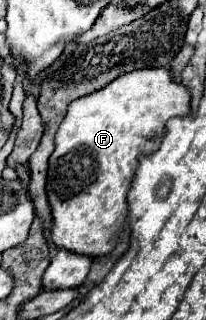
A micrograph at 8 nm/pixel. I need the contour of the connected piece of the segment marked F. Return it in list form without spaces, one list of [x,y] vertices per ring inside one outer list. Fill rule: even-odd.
[[[142,69],[126,73],[114,79],[100,91],[86,95],[78,101],[72,101],[64,121],[58,127],[54,139],[54,153],[48,163],[48,183],[46,195],[52,209],[52,227],[50,241],[58,249],[80,253],[86,257],[102,257],[112,251],[116,237],[126,227],[126,189],[130,187],[130,177],[138,165],[142,153],[158,147],[162,141],[164,125],[172,117],[186,117],[190,113],[190,95],[180,83],[172,81],[168,69]]]

